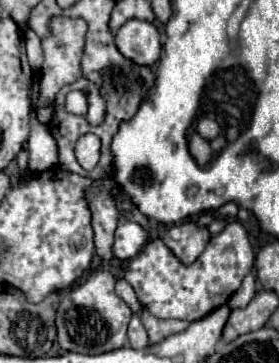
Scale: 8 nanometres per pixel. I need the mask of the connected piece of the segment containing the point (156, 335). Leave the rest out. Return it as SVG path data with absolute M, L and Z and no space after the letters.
M143 309L143 313L141 313L141 323L147 329L147 335L149 335L151 343L159 343L161 339L165 339L171 333L185 331L187 325L189 325L187 321L169 321L169 319L163 321L163 319L157 319L151 313L147 313L147 309Z

